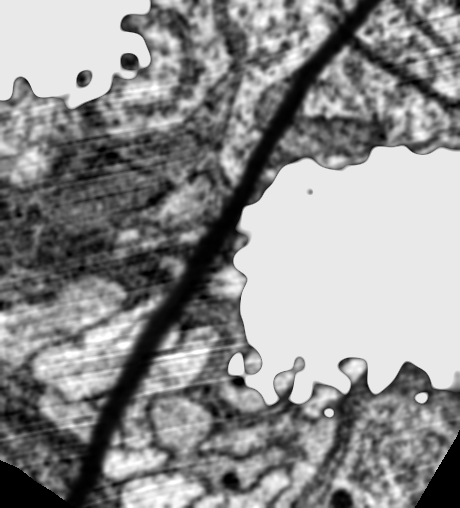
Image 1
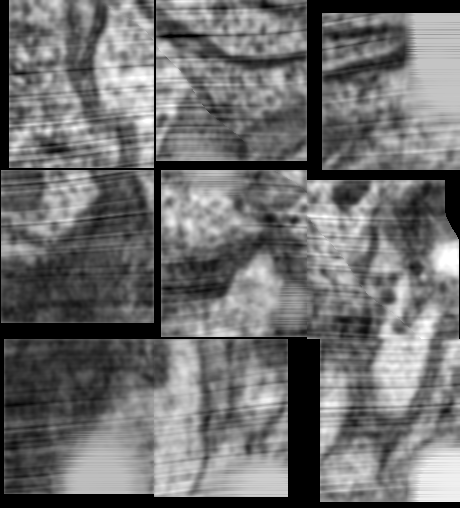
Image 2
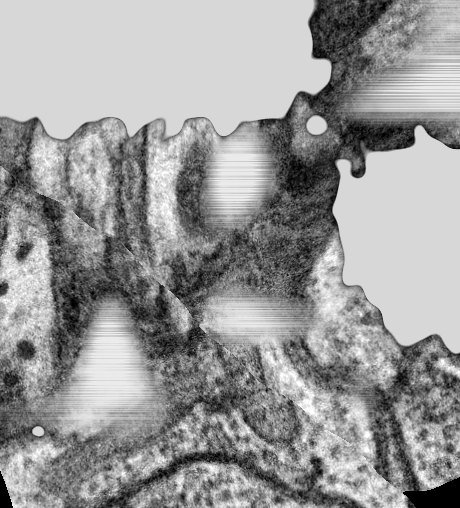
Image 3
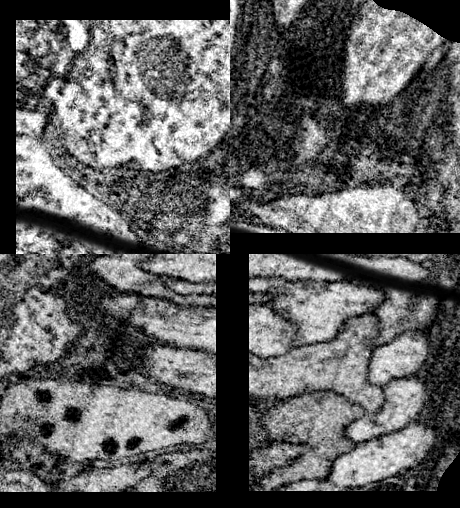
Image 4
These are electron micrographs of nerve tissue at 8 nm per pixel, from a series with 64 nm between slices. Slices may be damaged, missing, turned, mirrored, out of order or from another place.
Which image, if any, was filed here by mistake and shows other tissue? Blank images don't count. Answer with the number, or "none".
none

